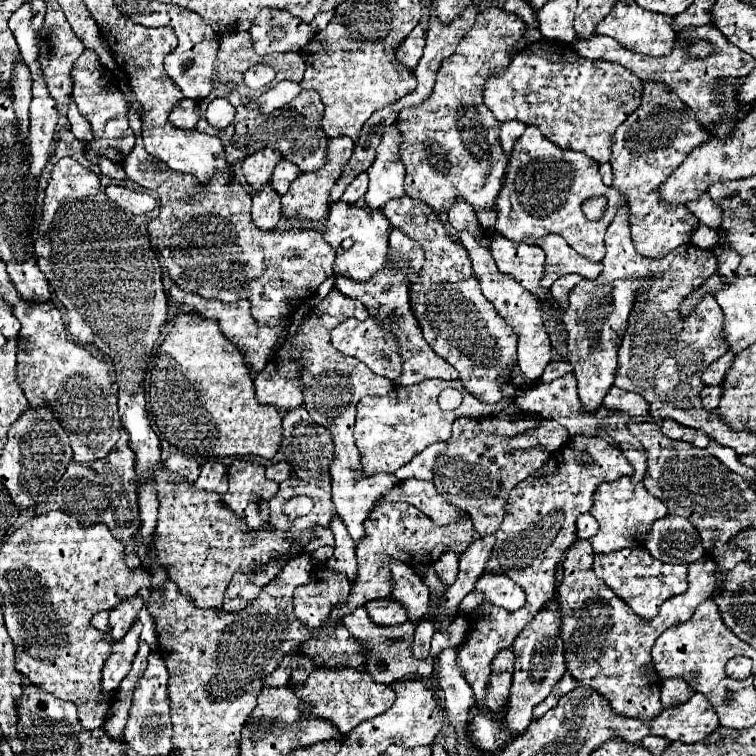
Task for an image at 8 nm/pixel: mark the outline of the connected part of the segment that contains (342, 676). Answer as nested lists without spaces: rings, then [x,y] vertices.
[[[315,669],[303,683],[293,685],[289,681],[287,685],[303,701],[303,713],[309,709],[311,715],[331,721],[331,725],[335,725],[335,729],[339,729],[343,735],[347,735],[359,723],[385,713],[395,703],[395,691],[389,685],[375,683],[369,673],[361,673],[357,669]]]

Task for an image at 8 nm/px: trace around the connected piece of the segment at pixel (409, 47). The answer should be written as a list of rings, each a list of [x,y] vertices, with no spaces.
[[[417,25],[407,35],[403,45],[399,45],[399,61],[403,61],[407,69],[415,69],[415,65],[419,63],[419,57],[423,55],[423,47],[425,47],[425,31],[421,25]]]

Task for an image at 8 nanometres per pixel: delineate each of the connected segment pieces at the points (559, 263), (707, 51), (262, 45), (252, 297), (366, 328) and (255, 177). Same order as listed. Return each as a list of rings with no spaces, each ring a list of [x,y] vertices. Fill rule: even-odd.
[[[547,235],[539,239],[539,247],[547,249],[547,259],[545,259],[545,275],[541,281],[541,287],[547,291],[551,289],[553,281],[565,273],[579,273],[585,279],[595,279],[599,277],[599,271],[603,271],[603,263],[597,261],[587,261],[579,253],[575,253],[567,241],[559,235]]]
[[[693,41],[693,43],[691,43],[691,49],[689,49],[689,55],[695,57],[695,59],[705,59],[705,57],[709,57],[713,51],[715,51],[715,49],[711,47],[711,43],[707,43],[707,41]]]
[[[263,9],[251,27],[253,49],[259,55],[301,51],[313,37],[311,25],[281,9]]]
[[[127,101],[127,107],[129,127],[135,131],[137,143],[123,169],[131,181],[159,193],[159,217],[149,225],[149,239],[157,259],[181,289],[197,295],[243,295],[251,301],[251,313],[257,325],[277,325],[297,309],[297,303],[305,295],[315,293],[333,275],[335,251],[323,241],[319,231],[257,229],[249,211],[249,193],[233,175],[219,173],[203,189],[195,177],[171,171],[163,161],[149,157],[141,139],[139,115],[131,109],[131,101]],[[287,253],[301,257],[287,257]]]
[[[367,317],[365,321],[357,321],[357,319],[347,319],[343,323],[339,323],[333,331],[331,331],[331,343],[335,345],[335,349],[339,349],[345,355],[351,355],[359,361],[363,361],[371,371],[379,373],[381,377],[387,377],[389,381],[397,381],[401,375],[401,357],[397,353],[397,341],[391,333],[389,323],[379,323],[373,317]]]
[[[261,149],[259,153],[253,153],[243,161],[243,175],[247,183],[253,187],[253,191],[259,191],[261,185],[271,183],[273,169],[279,161],[281,155],[273,149]]]

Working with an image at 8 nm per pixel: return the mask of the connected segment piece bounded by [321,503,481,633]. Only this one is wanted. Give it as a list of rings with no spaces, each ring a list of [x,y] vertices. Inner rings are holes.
[[[383,503],[377,509],[373,509],[365,521],[365,537],[359,541],[356,547],[357,561],[359,561],[359,577],[357,583],[353,585],[353,591],[347,599],[345,605],[335,607],[327,627],[321,629],[321,633],[331,633],[331,625],[335,621],[341,621],[347,611],[353,611],[355,607],[365,605],[367,601],[381,599],[381,597],[391,597],[391,573],[389,569],[383,569],[383,563],[389,559],[403,561],[411,567],[417,567],[421,561],[427,561],[429,565],[435,563],[443,553],[453,551],[455,555],[461,555],[471,541],[477,541],[481,535],[473,529],[471,519],[467,521],[455,521],[453,525],[447,527],[437,527],[429,517],[425,517],[419,509],[407,503]]]

